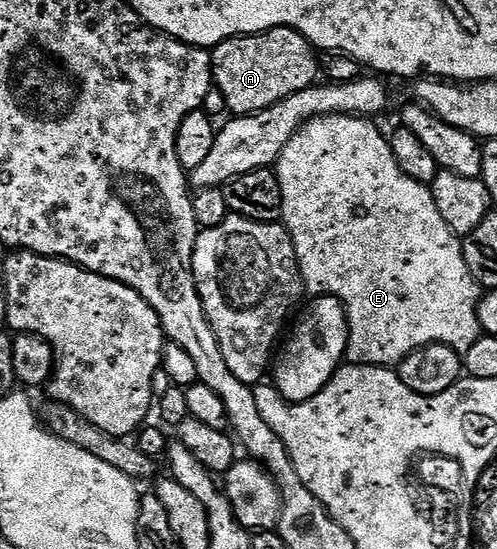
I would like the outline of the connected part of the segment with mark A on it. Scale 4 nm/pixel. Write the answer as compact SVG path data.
M287 26L229 38L212 50L212 82L234 116L261 114L272 104L315 85L317 78L314 77L319 74L315 47L304 35Z

